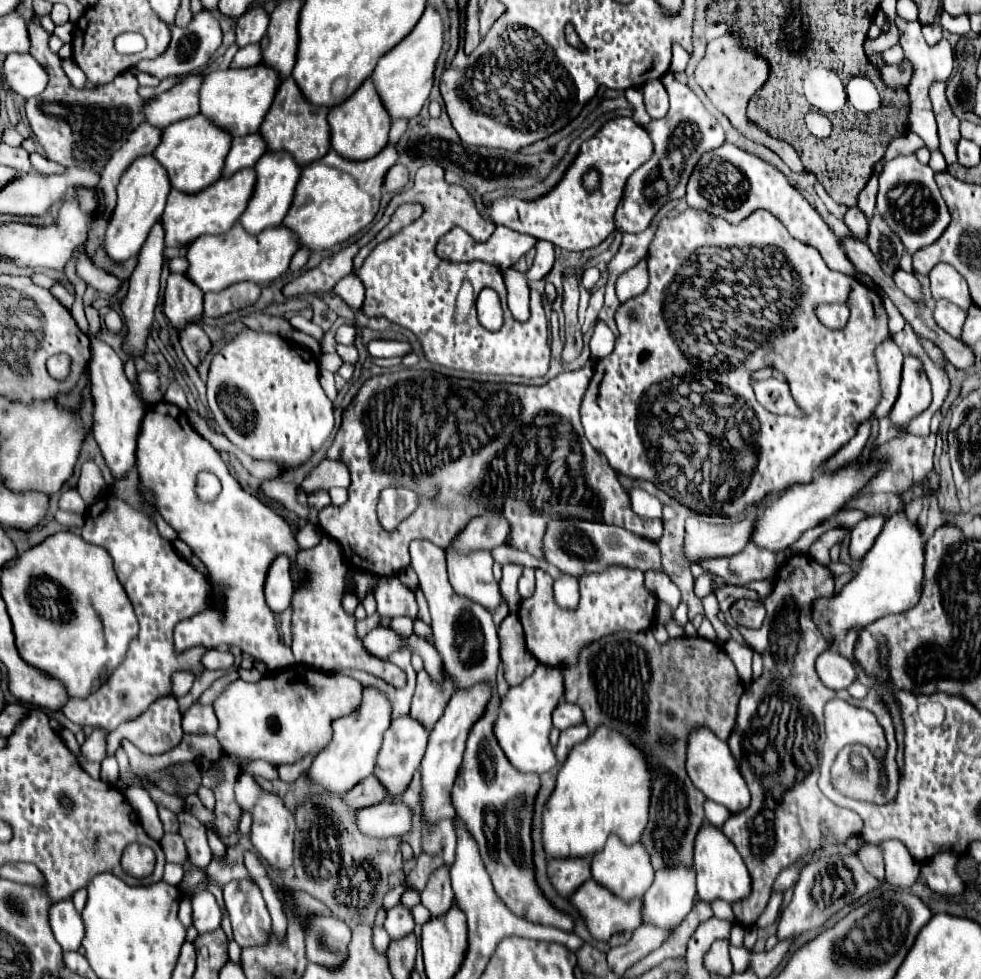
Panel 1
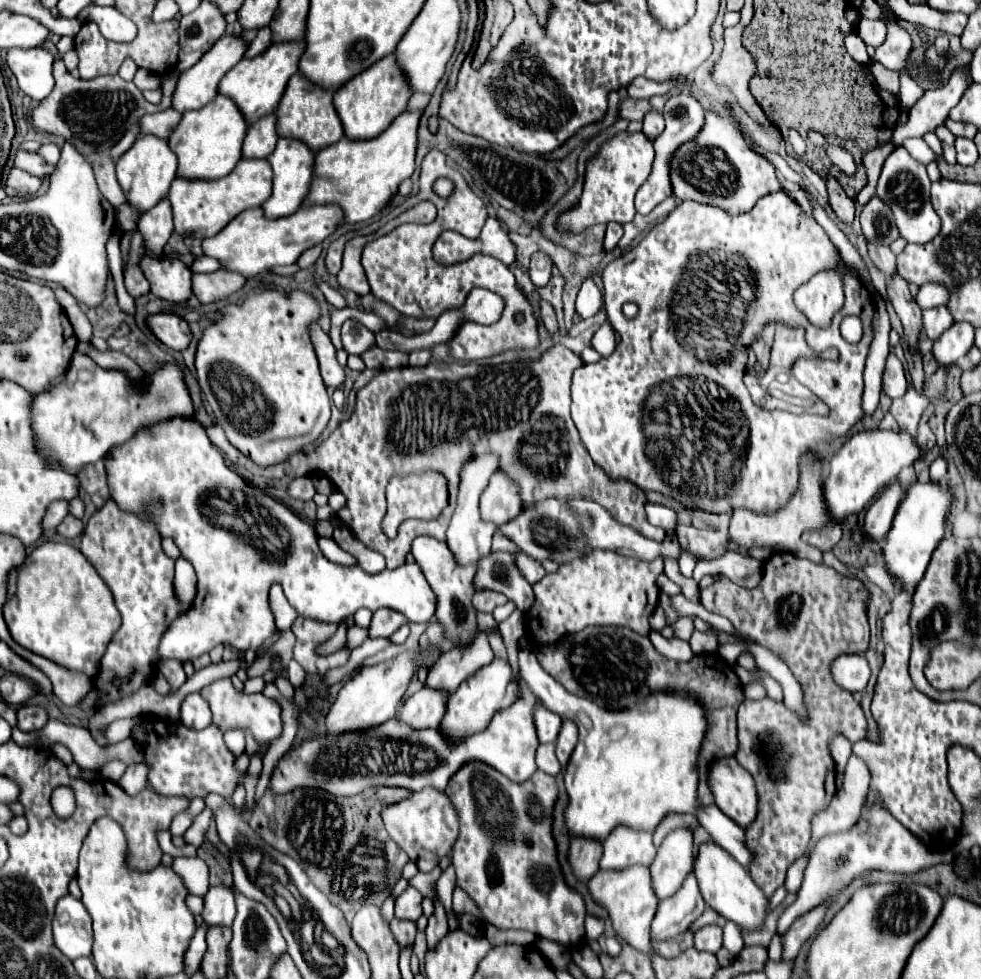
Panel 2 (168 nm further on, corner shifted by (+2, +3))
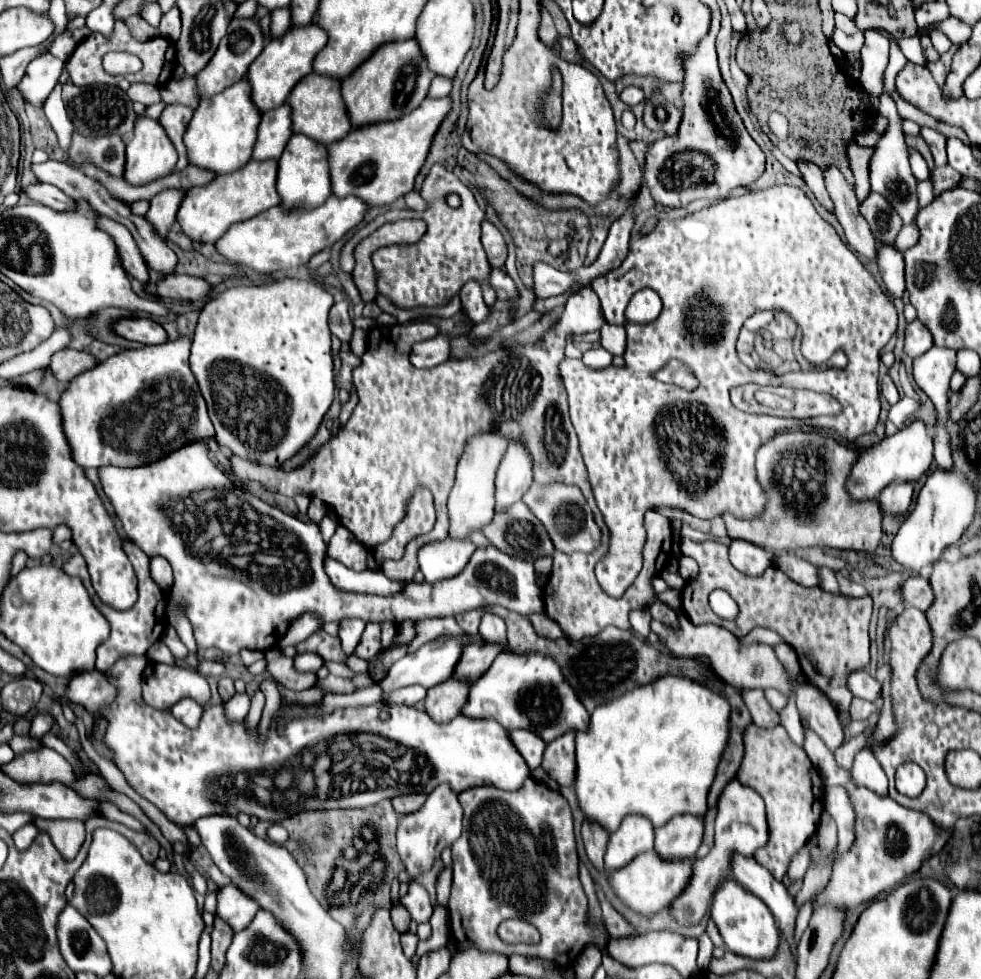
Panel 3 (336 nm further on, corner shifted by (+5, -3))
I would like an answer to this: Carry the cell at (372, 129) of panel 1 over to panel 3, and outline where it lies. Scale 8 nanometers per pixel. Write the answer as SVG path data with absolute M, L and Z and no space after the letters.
M417 39L393 41L377 47L369 59L363 61L349 77L343 79L343 101L347 105L353 127L363 127L377 121L391 121L411 113L427 97L433 81L433 71L427 67L425 55Z

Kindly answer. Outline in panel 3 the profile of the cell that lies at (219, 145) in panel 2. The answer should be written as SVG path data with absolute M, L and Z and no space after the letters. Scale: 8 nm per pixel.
M245 79L227 87L221 95L217 93L211 99L205 97L195 109L195 115L183 137L189 163L195 167L211 169L217 175L237 171L251 159L259 121L261 121L261 111L255 107L251 99L251 83Z

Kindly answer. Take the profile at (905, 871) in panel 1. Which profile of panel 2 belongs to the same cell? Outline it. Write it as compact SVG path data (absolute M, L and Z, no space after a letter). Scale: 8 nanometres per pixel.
M880 805L872 807L870 811L866 811L860 817L860 821L856 823L856 827L852 831L828 835L816 843L816 847L810 853L810 861L806 865L804 881L802 881L802 887L798 891L798 897L790 907L784 909L784 913L778 919L776 933L768 945L770 959L780 961L780 953L782 953L780 935L800 915L806 915L808 911L812 911L812 907L834 901L860 873L870 871L870 869L878 869L884 873L906 873L906 875L910 875L910 873L918 873L920 869L944 863L944 861L946 861L944 855L930 853L924 847L924 843L920 839L916 839L916 835L912 835L896 819L892 819L892 815L884 807L880 807Z

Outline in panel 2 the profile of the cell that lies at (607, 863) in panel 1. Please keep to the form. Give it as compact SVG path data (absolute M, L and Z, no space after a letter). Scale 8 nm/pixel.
M616 827L604 839L604 855L600 859L600 869L622 871L634 865L650 867L656 857L656 847L652 845L652 833L636 831L630 827Z

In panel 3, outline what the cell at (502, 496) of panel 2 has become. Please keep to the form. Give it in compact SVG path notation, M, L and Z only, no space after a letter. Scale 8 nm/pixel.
M511 441L497 469L497 505L495 511L505 511L511 503L521 501L533 483L533 457L525 441Z

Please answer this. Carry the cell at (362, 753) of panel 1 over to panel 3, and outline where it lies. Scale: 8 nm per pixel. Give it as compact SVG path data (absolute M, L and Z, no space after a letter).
M441 637L441 639L435 639L431 643L425 643L423 647L419 647L417 651L413 653L407 653L403 659L399 659L397 663L393 663L389 667L389 673L387 677L379 683L385 691L391 691L391 689L401 689L401 687L407 687L407 685L423 685L425 689L437 685L437 683L443 683L447 681L453 671L455 671L455 665L457 661L461 659L461 653L463 653L463 647L465 643L457 641L457 639L449 639L449 637Z

